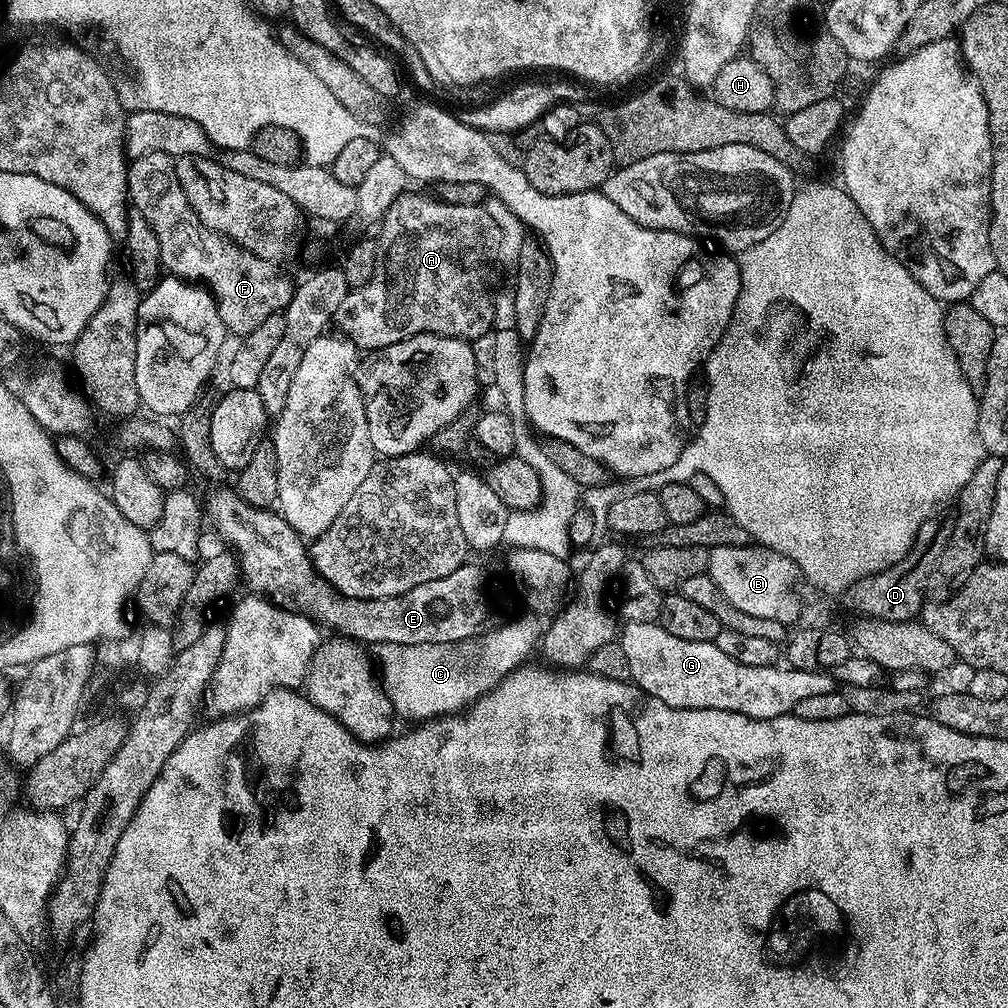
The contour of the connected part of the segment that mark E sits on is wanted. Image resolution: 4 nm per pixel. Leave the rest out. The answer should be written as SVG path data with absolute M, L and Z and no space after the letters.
M235 487L216 488L206 500L206 516L212 519L216 532L225 540L227 547L239 559L240 575L243 583L248 583L253 593L263 596L265 600L280 608L296 613L299 617L309 619L322 628L340 630L343 637L360 644L370 643L370 646L394 642L400 645L416 644L460 644L468 638L483 637L496 626L494 617L498 612L488 592L487 574L473 562L466 562L454 573L431 582L424 582L404 595L394 595L388 599L350 600L341 597L335 588L329 585L316 572L312 564L311 553L305 537L286 523L279 511L266 508L251 508L241 496L236 495Z

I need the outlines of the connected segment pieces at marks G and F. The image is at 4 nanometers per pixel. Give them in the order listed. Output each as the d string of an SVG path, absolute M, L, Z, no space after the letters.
M627 621L619 633L618 643L630 662L631 683L675 708L730 710L765 720L795 713L798 702L838 688L836 677L824 670L742 666L742 662L734 662L734 658L722 654L715 642L686 642L684 638L674 638L674 634L658 622Z
M164 152L135 157L128 166L128 198L131 207L142 218L146 218L154 234L158 234L158 250L163 271L177 276L180 280L207 288L216 299L218 314L222 314L224 327L231 335L233 332L236 338L249 336L251 332L258 330L258 326L262 326L262 322L266 322L266 318L281 315L292 301L294 280L283 276L273 261L258 258L250 250L235 244L229 236L210 231L194 214L194 210L186 202L186 196L182 194L182 188L176 177L176 160L173 157L167 156Z

